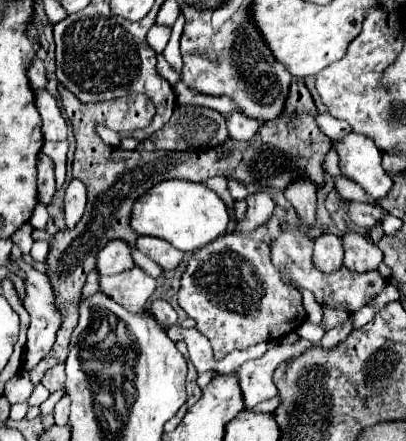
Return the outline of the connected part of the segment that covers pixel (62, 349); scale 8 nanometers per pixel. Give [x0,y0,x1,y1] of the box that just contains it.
[29,79,331,385]

